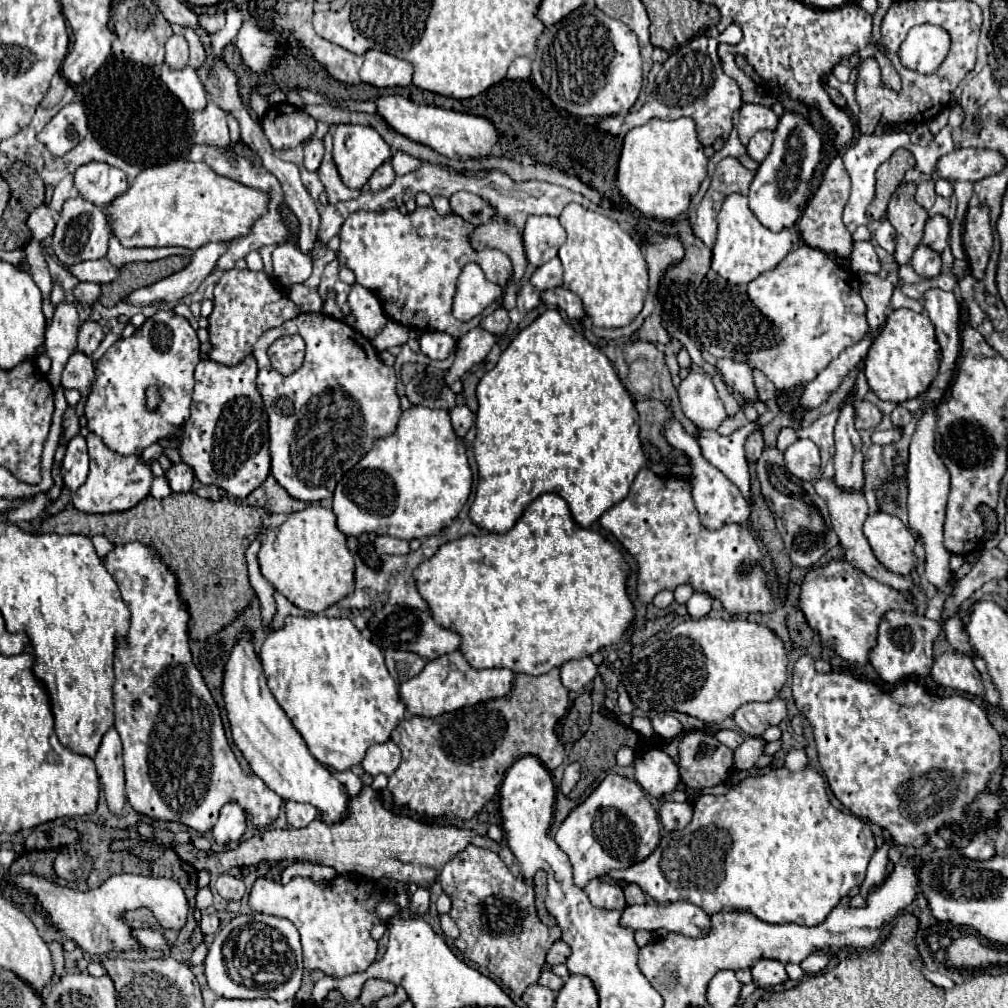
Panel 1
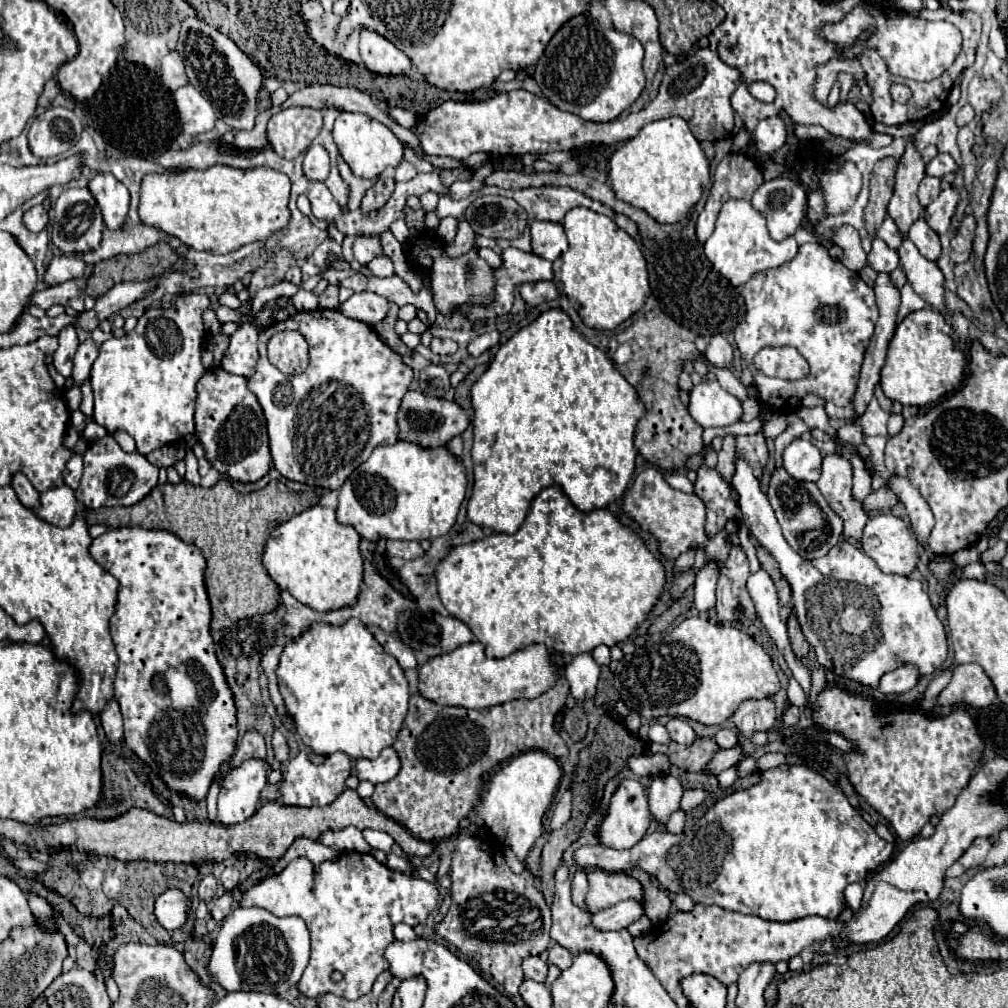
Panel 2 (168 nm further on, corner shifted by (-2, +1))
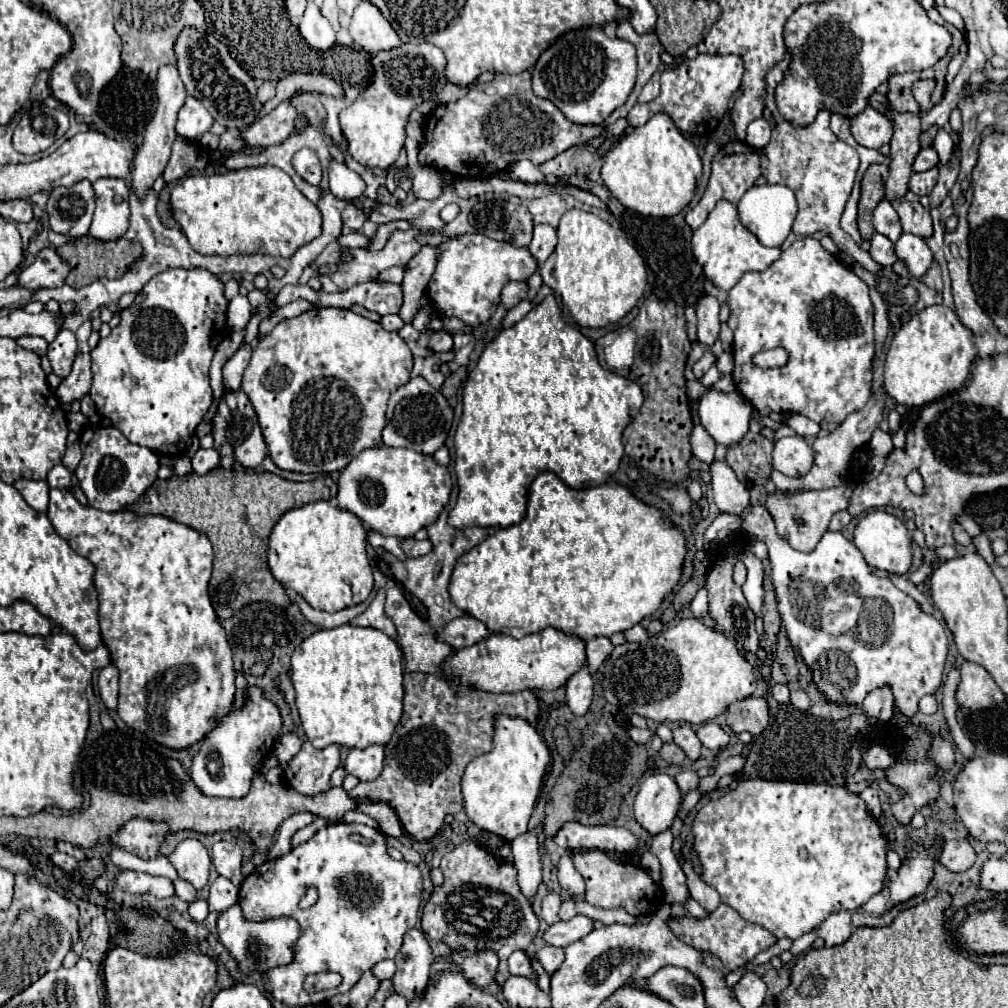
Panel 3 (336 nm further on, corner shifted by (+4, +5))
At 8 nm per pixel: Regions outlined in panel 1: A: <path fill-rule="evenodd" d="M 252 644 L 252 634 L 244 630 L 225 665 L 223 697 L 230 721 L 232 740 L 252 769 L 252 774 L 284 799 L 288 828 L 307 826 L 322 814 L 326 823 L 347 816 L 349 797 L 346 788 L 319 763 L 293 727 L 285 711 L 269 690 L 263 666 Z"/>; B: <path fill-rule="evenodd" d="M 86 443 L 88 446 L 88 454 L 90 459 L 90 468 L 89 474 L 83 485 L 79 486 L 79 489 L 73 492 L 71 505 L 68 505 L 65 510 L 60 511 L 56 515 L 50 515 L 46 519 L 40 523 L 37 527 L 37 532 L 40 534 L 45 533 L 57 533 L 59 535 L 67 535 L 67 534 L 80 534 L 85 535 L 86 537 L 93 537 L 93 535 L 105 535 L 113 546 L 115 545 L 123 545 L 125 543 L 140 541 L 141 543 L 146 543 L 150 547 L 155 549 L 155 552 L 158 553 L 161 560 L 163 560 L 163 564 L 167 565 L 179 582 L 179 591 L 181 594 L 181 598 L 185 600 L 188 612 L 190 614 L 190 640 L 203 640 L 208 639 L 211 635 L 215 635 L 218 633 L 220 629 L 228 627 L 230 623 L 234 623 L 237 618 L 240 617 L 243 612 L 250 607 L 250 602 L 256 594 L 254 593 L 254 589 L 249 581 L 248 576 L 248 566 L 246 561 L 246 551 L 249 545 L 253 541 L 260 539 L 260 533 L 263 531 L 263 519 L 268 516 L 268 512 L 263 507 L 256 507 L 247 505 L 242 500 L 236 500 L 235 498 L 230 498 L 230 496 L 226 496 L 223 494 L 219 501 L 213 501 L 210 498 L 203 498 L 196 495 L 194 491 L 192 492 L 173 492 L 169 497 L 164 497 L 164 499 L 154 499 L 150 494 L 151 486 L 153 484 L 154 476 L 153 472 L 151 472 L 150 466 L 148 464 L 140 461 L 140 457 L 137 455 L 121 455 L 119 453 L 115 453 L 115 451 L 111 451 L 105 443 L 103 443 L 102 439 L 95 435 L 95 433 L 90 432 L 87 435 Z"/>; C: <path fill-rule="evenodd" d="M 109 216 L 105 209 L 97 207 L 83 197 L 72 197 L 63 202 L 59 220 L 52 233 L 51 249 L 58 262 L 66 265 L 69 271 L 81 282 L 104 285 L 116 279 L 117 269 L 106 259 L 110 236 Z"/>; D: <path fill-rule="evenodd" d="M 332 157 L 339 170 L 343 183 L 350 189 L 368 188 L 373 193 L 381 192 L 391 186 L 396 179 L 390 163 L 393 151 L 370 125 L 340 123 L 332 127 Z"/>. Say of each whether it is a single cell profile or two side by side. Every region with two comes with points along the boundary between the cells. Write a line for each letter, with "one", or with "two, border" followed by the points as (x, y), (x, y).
A: two, border (284, 802), (290, 799), (308, 802), (320, 813)
B: two, border (150, 494), (147, 494), (133, 506), (114, 512), (85, 512), (71, 505)
C: two, border (105, 258), (80, 260), (68, 266)
D: two, border (389, 160), (385, 160), (370, 175), (367, 186)

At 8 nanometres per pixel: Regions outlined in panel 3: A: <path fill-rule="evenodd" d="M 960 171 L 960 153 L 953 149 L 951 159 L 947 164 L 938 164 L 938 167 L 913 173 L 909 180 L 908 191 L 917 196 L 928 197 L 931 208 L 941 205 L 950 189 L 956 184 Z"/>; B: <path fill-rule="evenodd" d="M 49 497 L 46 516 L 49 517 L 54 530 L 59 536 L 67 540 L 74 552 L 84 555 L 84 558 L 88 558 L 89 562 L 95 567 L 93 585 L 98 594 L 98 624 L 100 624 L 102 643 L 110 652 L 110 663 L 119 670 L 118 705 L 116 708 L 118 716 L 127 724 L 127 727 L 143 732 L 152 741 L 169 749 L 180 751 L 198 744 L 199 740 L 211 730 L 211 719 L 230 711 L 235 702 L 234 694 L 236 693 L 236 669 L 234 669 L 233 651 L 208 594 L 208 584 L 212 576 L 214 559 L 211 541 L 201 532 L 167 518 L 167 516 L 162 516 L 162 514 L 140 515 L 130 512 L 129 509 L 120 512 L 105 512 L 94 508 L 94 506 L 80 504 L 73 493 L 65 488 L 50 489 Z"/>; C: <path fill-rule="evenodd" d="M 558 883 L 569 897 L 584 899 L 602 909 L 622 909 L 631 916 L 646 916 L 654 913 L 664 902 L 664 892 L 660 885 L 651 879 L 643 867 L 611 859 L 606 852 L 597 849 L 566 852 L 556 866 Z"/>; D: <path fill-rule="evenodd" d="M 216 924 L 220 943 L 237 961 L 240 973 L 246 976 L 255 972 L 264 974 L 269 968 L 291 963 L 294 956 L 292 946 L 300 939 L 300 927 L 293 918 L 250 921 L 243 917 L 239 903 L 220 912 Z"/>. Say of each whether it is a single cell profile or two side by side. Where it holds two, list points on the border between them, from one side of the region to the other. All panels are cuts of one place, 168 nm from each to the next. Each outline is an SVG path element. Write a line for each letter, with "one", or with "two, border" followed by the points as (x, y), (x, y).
A: two, border (938, 167), (936, 181), (928, 196)
B: one
C: two, border (573, 852), (571, 855), (572, 862), (585, 885), (584, 898)
D: one

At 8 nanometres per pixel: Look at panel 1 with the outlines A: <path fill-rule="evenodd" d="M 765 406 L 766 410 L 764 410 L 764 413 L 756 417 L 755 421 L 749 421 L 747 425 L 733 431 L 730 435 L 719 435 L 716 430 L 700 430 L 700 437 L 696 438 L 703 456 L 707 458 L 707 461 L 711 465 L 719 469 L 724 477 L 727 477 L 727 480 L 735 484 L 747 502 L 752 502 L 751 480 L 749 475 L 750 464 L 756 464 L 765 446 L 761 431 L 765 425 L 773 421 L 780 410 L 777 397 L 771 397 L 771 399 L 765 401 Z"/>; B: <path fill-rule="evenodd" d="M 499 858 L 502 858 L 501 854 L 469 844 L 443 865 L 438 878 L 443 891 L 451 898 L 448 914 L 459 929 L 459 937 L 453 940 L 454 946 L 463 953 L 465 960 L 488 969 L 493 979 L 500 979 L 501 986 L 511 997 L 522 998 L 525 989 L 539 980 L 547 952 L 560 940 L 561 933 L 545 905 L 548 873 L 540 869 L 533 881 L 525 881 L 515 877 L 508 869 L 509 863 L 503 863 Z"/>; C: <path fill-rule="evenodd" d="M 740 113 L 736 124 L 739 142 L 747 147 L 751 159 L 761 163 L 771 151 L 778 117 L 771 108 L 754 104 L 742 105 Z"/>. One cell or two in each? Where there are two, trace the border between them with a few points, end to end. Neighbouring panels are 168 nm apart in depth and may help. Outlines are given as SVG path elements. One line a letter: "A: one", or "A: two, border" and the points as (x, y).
A: two, border (760, 431), (752, 432), (744, 440), (743, 450), (749, 464)
B: two, border (533, 881), (533, 902), (538, 918), (549, 926), (555, 926)
C: two, border (773, 130), (762, 128), (747, 142), (746, 146)

